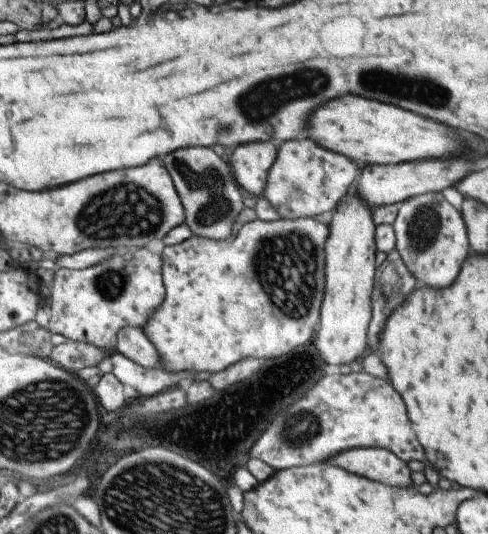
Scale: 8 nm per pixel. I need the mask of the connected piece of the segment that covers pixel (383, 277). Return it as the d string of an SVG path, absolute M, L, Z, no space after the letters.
M396 248L389 251L384 261L375 267L371 291L371 318L367 327L368 351L374 352L377 335L388 313L398 307L416 285L418 283L415 277L404 265Z

